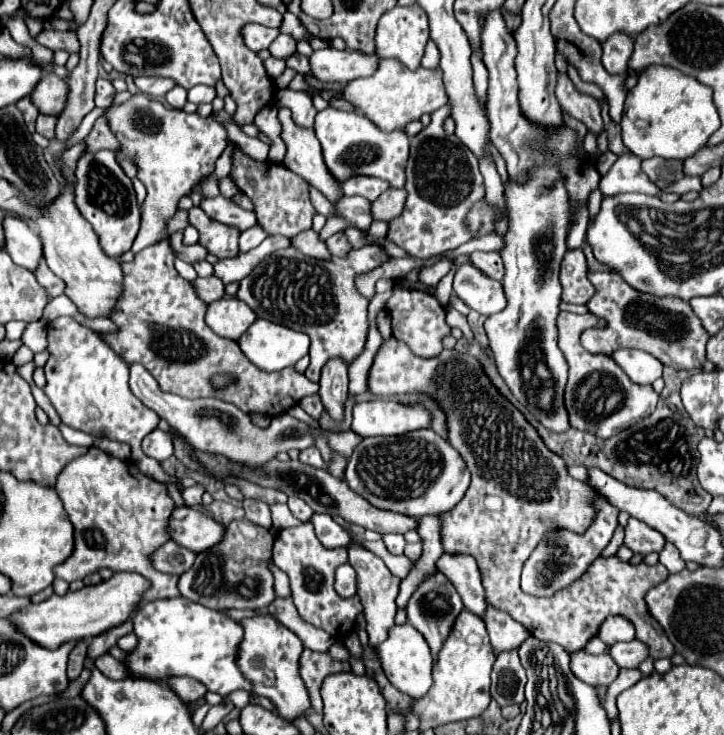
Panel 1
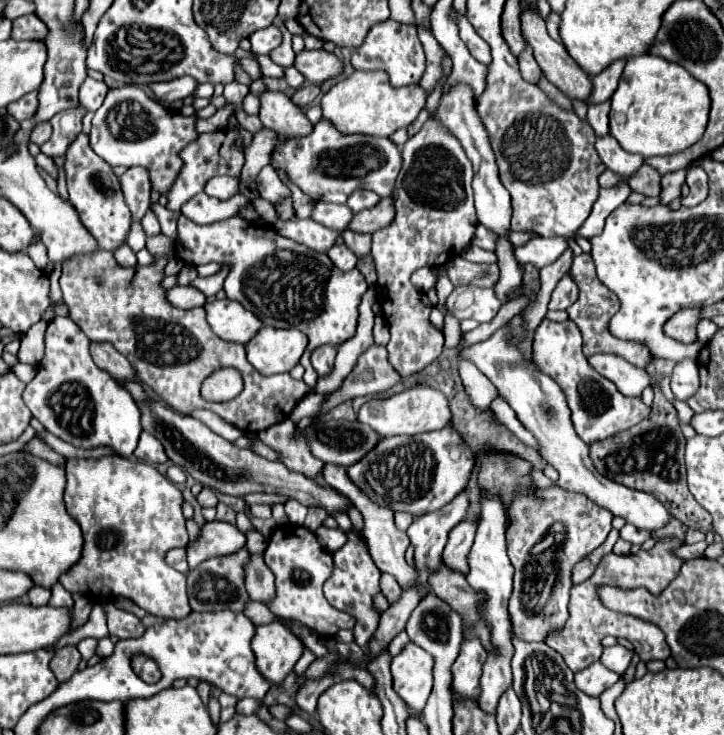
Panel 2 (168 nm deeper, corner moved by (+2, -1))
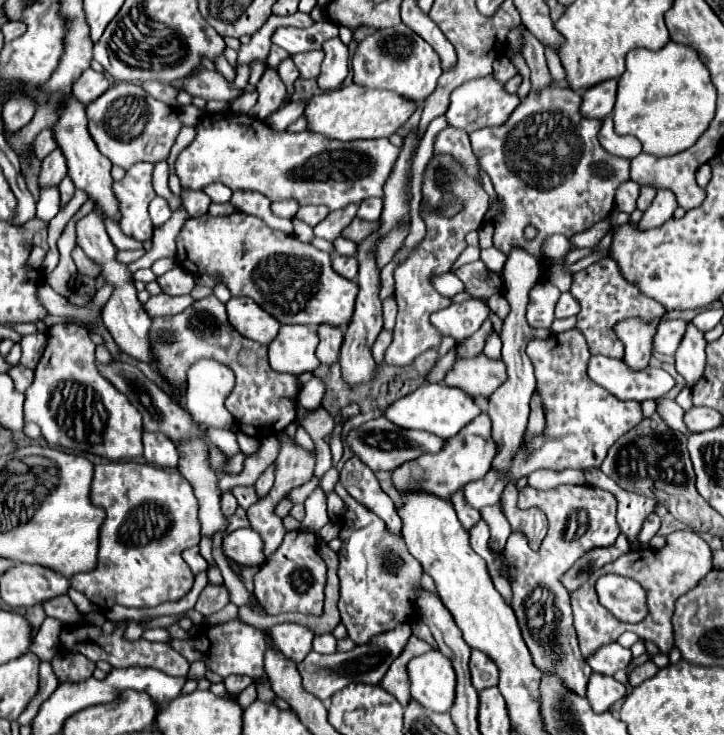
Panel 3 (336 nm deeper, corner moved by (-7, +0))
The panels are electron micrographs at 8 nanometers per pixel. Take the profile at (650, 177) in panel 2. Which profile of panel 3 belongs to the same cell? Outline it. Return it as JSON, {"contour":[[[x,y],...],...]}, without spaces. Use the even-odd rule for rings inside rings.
{"contour":[[[641,186],[639,200],[637,200],[637,208],[645,212],[645,210],[647,210],[647,206],[653,202],[655,194],[657,194],[657,188],[655,188],[655,186]]]}

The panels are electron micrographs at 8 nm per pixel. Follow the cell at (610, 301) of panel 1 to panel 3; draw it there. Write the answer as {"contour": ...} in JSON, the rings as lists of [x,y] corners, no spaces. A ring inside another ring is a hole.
{"contour":[[[601,258],[599,262],[577,272],[573,276],[573,284],[571,284],[569,292],[581,304],[581,312],[577,314],[577,328],[587,338],[591,354],[623,358],[623,344],[619,342],[619,338],[613,332],[615,322],[629,317],[653,320],[653,318],[659,318],[659,316],[662,317],[665,314],[665,309],[661,304],[643,296],[637,286],[633,286],[627,280],[621,278],[621,274],[617,270],[617,262],[611,260],[611,258]]]}

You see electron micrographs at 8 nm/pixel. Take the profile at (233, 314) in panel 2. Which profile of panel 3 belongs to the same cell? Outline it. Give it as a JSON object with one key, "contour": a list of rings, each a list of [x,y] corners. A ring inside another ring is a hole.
{"contour":[[[231,298],[227,302],[227,316],[241,336],[259,344],[269,344],[281,328],[281,324],[263,308],[259,308],[251,298]]]}

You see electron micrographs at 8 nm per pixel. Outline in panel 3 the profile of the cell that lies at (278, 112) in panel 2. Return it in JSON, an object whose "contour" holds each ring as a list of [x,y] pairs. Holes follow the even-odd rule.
{"contour":[[[273,68],[265,70],[263,78],[257,84],[257,92],[259,92],[259,100],[257,100],[257,104],[249,112],[253,118],[265,120],[273,112],[283,108],[285,102],[287,102],[287,88],[281,82],[277,70],[273,70]]]}

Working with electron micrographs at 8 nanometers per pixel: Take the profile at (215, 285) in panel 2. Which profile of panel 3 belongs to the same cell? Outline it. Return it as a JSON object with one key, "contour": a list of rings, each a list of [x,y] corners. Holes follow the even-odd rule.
{"contour":[[[177,266],[171,272],[159,276],[157,282],[161,284],[165,294],[173,294],[173,296],[177,296],[177,294],[191,294],[191,290],[195,288],[195,278],[191,276],[191,272],[187,272],[181,266]]]}

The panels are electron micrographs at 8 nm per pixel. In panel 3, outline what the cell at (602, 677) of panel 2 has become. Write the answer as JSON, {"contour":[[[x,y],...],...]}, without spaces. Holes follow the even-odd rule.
{"contour":[[[593,672],[587,684],[587,698],[595,712],[605,712],[613,702],[623,698],[625,686],[615,676]]]}

